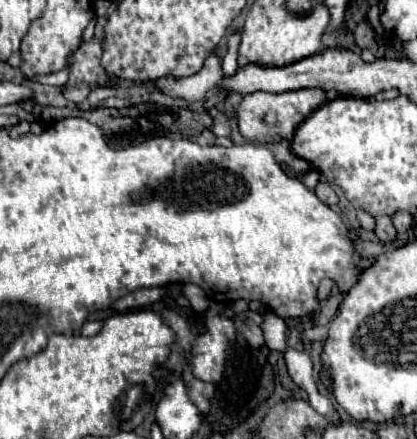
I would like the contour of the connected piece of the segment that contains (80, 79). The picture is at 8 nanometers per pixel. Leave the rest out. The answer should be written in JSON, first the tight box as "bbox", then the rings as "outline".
{"bbox":[65,39,109,103],"outline":[[[91,39],[71,55],[71,77],[65,91],[69,101],[81,103],[95,87],[105,85],[109,75],[101,69],[101,53],[101,39]]]}

